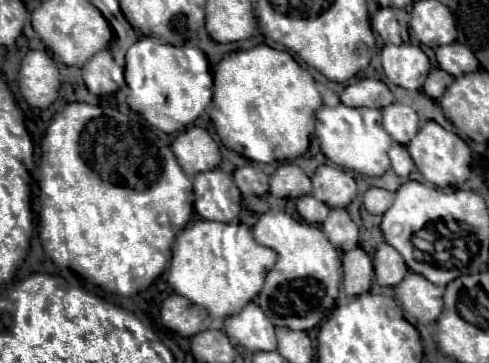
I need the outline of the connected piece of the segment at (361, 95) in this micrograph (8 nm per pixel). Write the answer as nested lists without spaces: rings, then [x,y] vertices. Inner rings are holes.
[[[369,78],[349,84],[339,98],[345,106],[367,106],[367,108],[383,108],[393,102],[391,90],[381,80]]]

